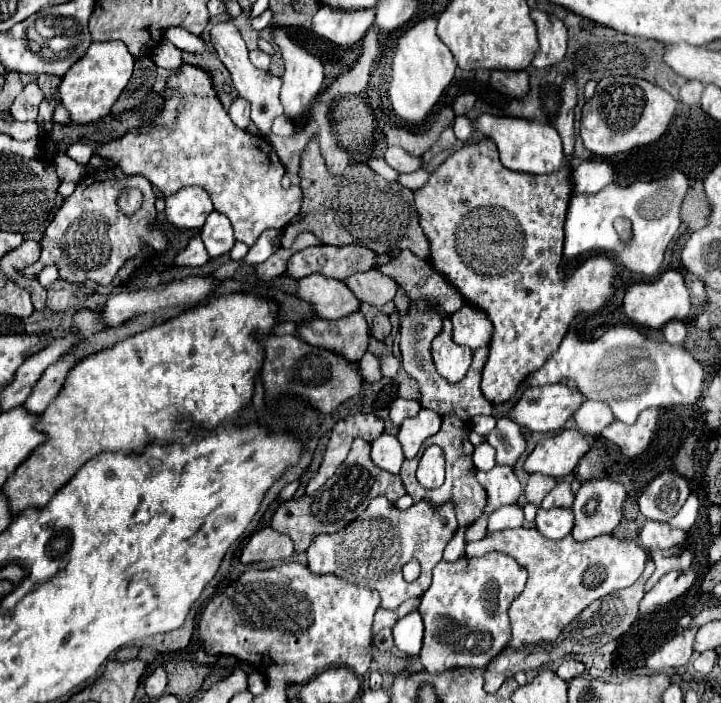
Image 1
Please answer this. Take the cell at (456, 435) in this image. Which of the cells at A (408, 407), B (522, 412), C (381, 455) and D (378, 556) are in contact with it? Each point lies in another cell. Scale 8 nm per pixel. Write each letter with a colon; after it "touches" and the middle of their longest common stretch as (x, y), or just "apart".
A: apart
B: apart
C: touches (401, 466)
D: touches (441, 505)

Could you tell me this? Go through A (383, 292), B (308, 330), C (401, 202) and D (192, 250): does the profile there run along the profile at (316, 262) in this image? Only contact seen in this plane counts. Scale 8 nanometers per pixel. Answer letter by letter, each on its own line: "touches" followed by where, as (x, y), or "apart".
A: touches (359, 272)
B: apart
C: touches (352, 243)
D: apart

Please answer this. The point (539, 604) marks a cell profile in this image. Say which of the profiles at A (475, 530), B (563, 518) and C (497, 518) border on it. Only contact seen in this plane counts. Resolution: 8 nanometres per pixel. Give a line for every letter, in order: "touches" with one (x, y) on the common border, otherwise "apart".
A: touches (477, 539)
B: touches (548, 538)
C: touches (504, 528)

